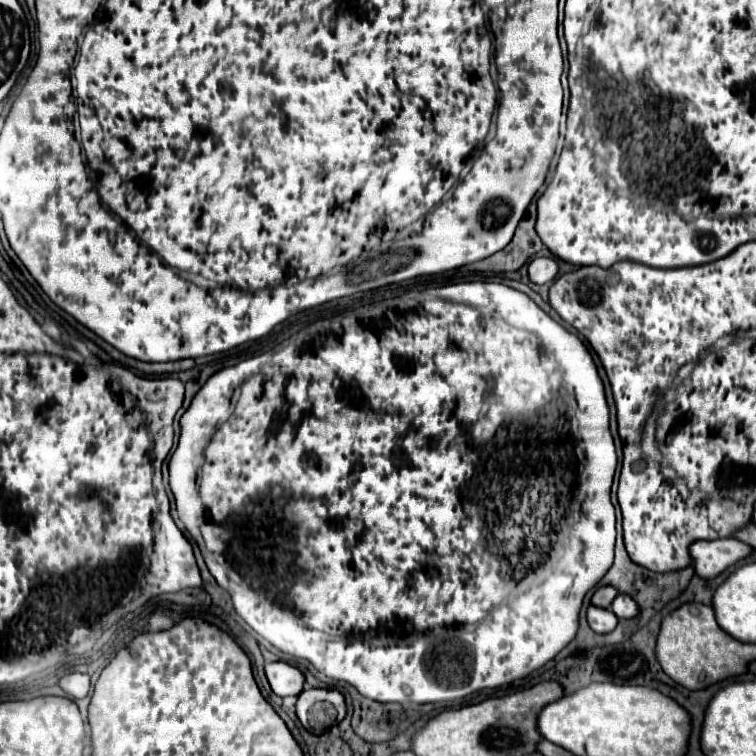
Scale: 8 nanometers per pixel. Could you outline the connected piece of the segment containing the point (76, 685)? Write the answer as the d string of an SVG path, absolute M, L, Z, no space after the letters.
M70 673L60 679L62 691L72 699L84 699L90 691L90 677L82 673Z

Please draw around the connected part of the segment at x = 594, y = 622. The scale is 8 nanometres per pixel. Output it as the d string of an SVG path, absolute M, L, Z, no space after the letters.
M594 605L588 607L586 619L588 619L588 625L596 633L610 633L618 625L618 617L610 609L600 609L600 607L594 607Z

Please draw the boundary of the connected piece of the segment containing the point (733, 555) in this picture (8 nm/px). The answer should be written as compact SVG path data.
M732 537L714 539L714 541L696 541L688 549L690 549L692 565L702 579L712 579L720 575L738 559L752 553L750 545Z

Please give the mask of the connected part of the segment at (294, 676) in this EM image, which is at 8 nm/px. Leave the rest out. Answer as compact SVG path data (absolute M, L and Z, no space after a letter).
M276 661L276 663L266 663L264 671L266 671L266 677L268 677L272 691L278 697L298 695L302 691L304 675L296 667L288 665L284 661Z

